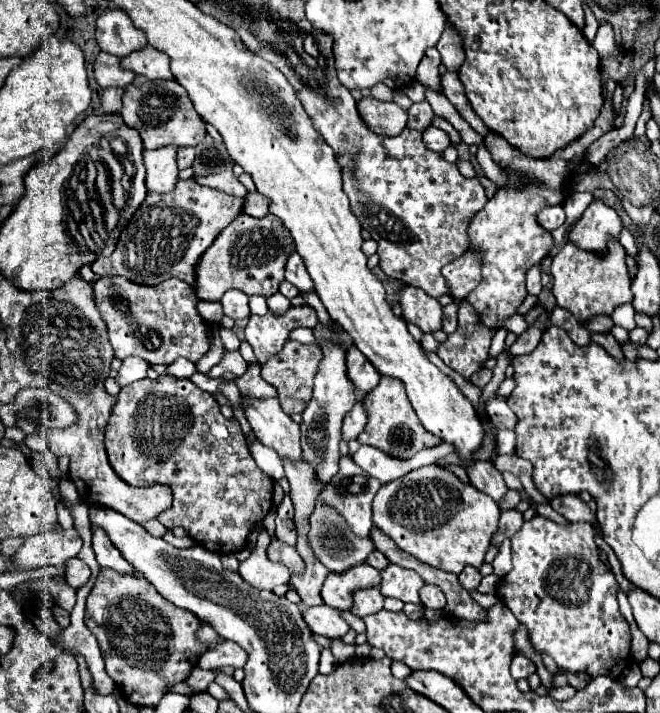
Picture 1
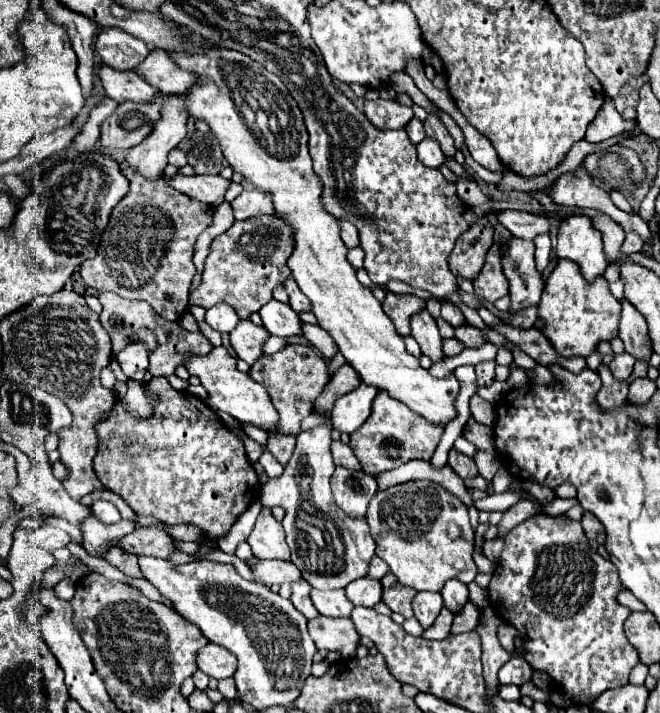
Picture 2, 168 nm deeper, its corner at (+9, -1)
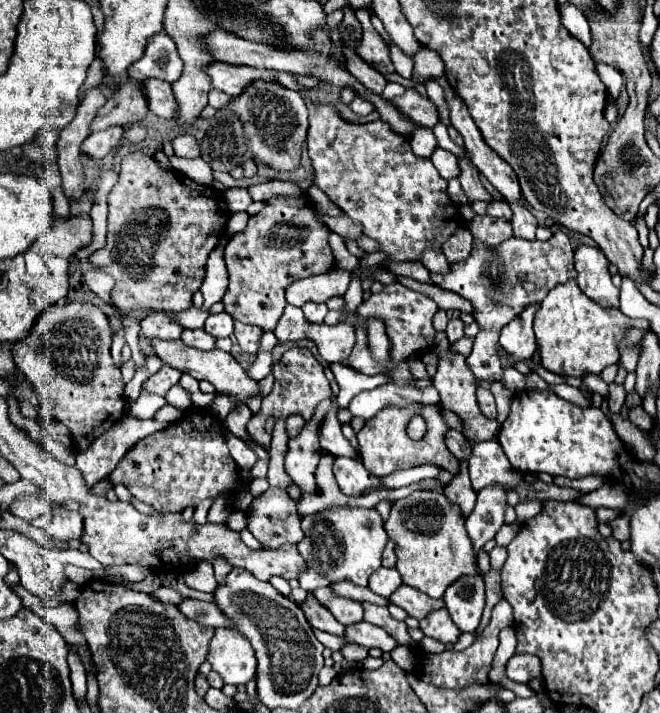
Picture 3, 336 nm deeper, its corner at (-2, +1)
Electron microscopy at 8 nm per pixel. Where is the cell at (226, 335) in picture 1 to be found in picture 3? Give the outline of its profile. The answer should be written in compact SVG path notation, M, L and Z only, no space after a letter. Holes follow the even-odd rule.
M181 340L153 342L153 346L155 346L157 356L165 364L169 364L169 366L181 370L181 372L187 372L187 374L191 374L197 380L211 382L215 386L217 394L227 396L235 404L245 404L249 398L253 398L253 396L259 394L259 382L253 380L253 378L249 378L247 370L235 360L235 356L231 352L225 352L225 350L219 350L219 348L215 348L215 350L199 350L199 348L185 346Z

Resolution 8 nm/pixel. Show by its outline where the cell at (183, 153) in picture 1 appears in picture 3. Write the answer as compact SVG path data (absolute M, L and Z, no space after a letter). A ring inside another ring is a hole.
M189 134L177 136L177 138L173 140L173 150L175 150L175 154L181 156L181 158L199 158L199 156L201 156L201 154L199 154L199 144L197 144L197 140L195 140L193 136L189 136Z

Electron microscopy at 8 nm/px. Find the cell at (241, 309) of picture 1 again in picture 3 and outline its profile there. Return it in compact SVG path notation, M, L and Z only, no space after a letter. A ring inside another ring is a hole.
M221 312L221 314L211 314L203 328L215 338L221 338L221 336L233 336L233 324L235 324L233 316L227 312Z

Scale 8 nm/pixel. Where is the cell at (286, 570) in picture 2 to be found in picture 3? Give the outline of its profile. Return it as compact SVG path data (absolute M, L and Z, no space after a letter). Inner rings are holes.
M303 570L299 574L299 584L301 584L303 590L313 592L313 590L317 590L321 586L327 586L329 582L327 582L327 578L323 578L323 574L315 574L313 570Z

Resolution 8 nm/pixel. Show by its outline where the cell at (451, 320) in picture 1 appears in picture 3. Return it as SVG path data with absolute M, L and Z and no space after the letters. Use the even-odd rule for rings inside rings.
M449 320L445 334L447 334L447 338L449 338L451 342L455 342L455 340L459 340L459 338L463 336L463 330L465 330L465 326L463 326L461 320Z

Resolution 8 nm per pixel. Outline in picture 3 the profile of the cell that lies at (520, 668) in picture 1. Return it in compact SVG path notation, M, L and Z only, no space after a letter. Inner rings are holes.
M517 654L507 662L505 672L507 672L507 678L527 684L535 678L541 678L541 662L539 662L537 656Z

